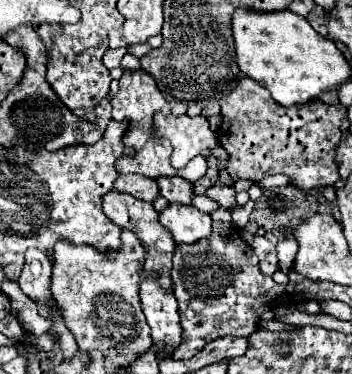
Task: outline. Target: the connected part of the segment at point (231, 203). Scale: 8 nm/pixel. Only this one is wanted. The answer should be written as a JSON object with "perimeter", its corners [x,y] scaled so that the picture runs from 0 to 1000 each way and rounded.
{"perimeter":[[[625,455],[614,492],[585,508],[585,524],[602,529],[602,535],[614,535],[631,556],[659,561],[659,556],[676,556],[676,545],[670,545],[670,535],[665,535],[665,513],[670,513],[670,508],[665,508],[665,481],[636,487],[636,471],[642,471],[642,460]]]}

